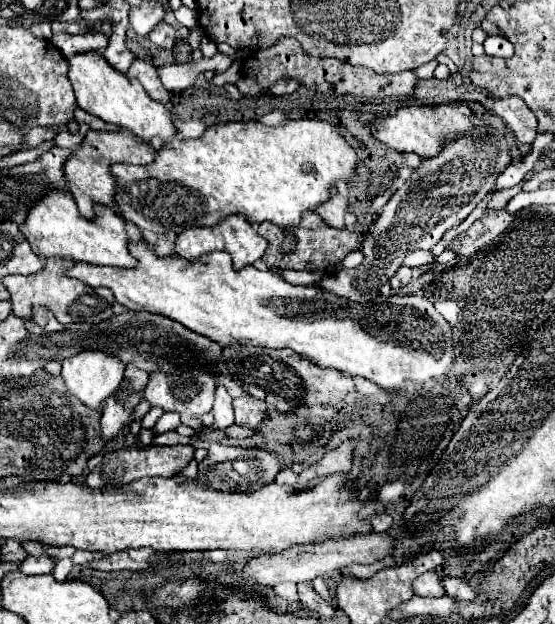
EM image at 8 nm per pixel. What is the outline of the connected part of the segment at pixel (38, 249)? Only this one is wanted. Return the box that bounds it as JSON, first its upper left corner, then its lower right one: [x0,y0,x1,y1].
[21,192,137,268]

